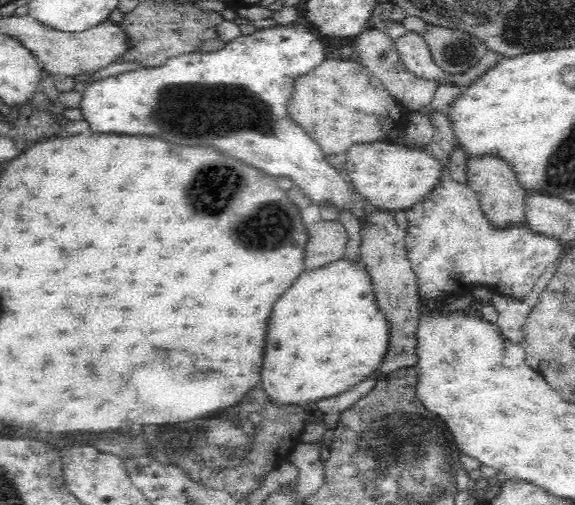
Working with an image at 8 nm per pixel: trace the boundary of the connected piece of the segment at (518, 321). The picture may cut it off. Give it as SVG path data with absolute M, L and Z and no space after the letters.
M557 262L553 266L549 265L549 270L541 274L541 278L537 279L537 284L533 286L533 291L527 298L515 298L513 296L503 295L502 293L492 292L491 305L495 307L499 313L499 319L496 324L501 334L515 344L522 344L524 340L523 328L527 314L532 308L535 300L539 299L541 292L547 285L549 278L553 276L557 268Z

